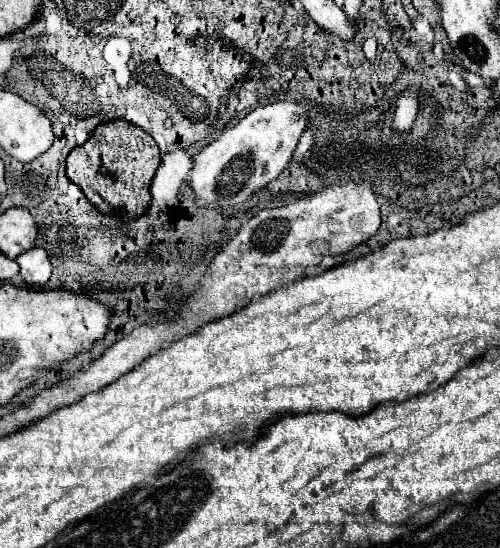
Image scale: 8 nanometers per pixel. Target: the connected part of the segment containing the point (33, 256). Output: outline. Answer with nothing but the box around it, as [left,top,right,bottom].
[16,245,50,285]

